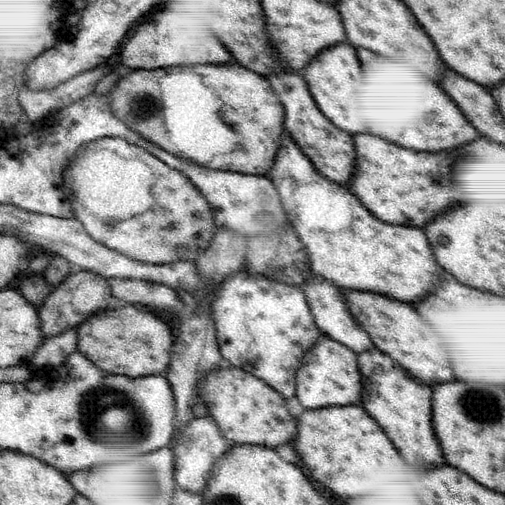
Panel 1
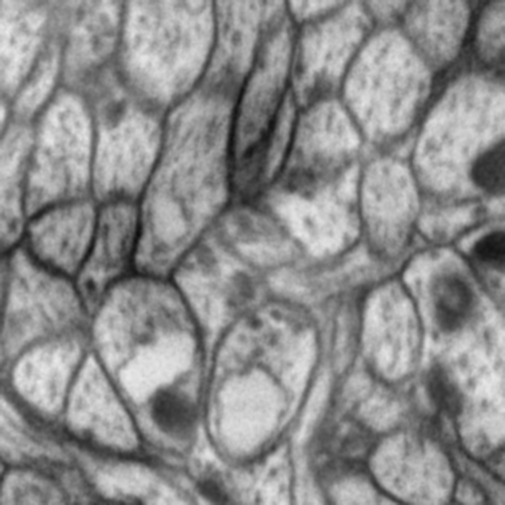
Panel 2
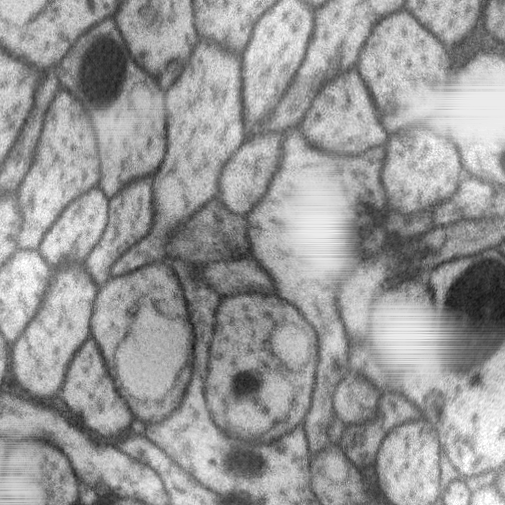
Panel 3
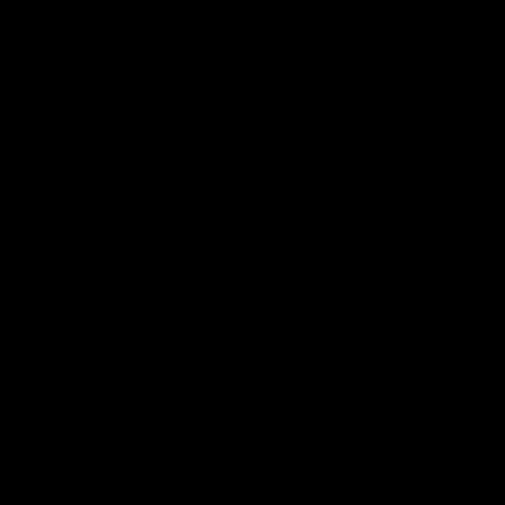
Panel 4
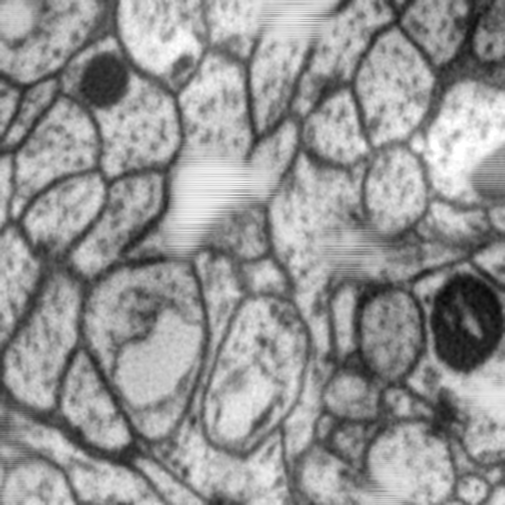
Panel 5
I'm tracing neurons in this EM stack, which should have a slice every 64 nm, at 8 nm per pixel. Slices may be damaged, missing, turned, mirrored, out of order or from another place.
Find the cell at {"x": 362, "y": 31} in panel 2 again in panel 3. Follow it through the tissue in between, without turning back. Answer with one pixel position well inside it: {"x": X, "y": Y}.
{"x": 340, "y": 27}

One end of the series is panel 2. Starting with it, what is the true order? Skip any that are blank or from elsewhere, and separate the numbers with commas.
2, 1, 5, 3

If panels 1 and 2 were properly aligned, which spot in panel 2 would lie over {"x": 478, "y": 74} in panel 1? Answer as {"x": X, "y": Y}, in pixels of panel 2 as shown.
{"x": 2, "y": 106}

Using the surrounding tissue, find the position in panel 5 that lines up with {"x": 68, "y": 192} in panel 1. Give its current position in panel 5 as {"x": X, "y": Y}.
{"x": 257, "y": 447}

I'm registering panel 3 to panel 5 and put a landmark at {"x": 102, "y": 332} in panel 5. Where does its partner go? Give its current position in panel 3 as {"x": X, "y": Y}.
{"x": 106, "y": 332}

